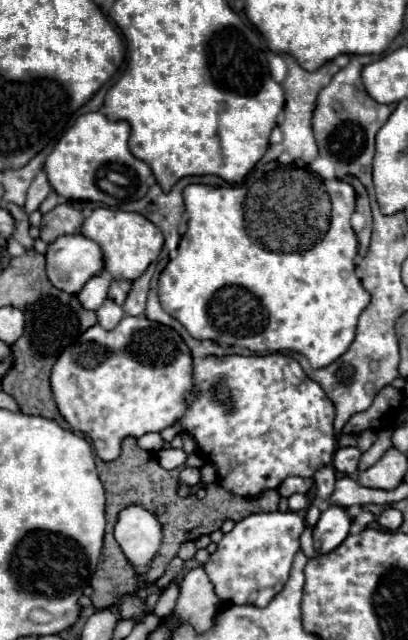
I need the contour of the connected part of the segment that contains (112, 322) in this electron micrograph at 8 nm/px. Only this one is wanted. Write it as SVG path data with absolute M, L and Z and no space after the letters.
M107 299L107 301L97 309L99 325L101 325L103 329L115 329L123 315L125 315L123 309L121 309L115 301L111 301L111 299Z

